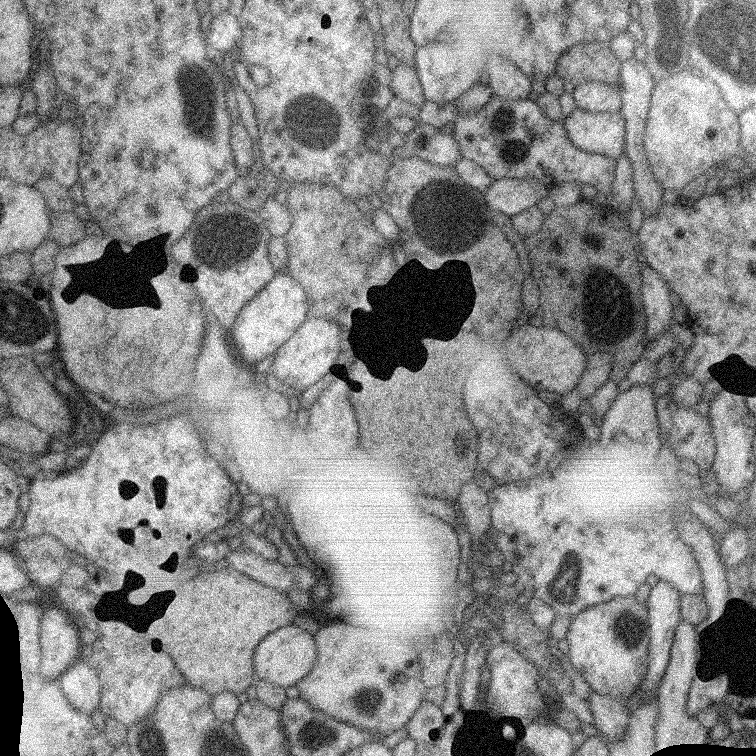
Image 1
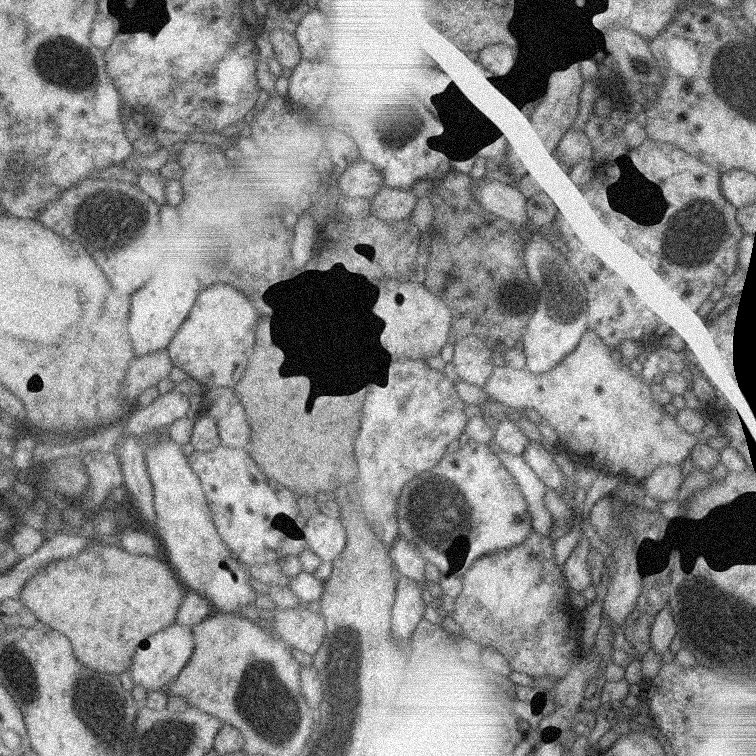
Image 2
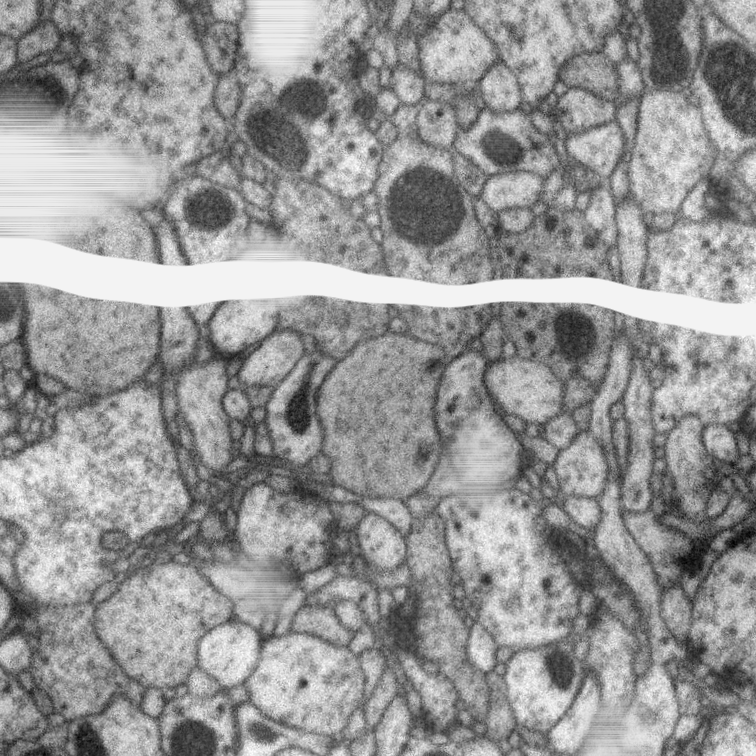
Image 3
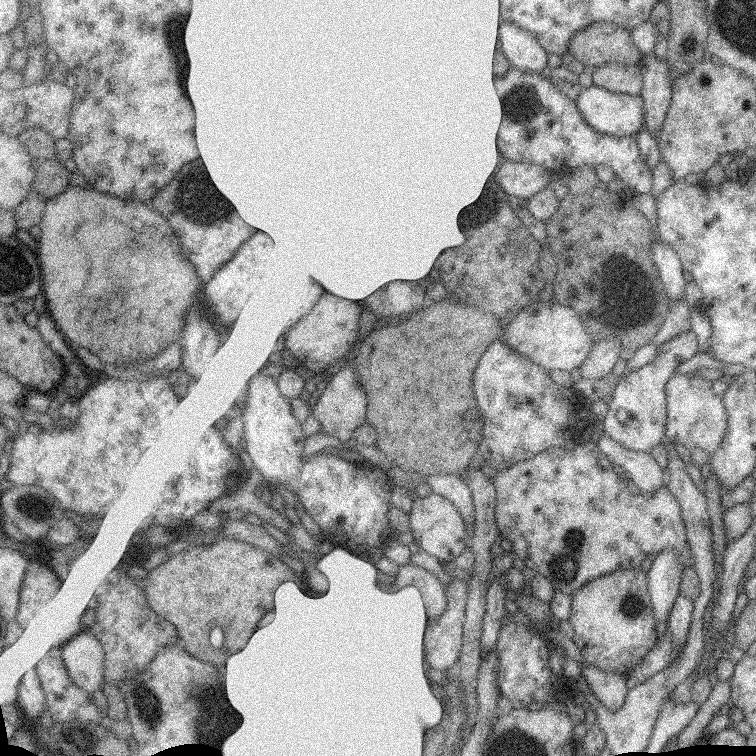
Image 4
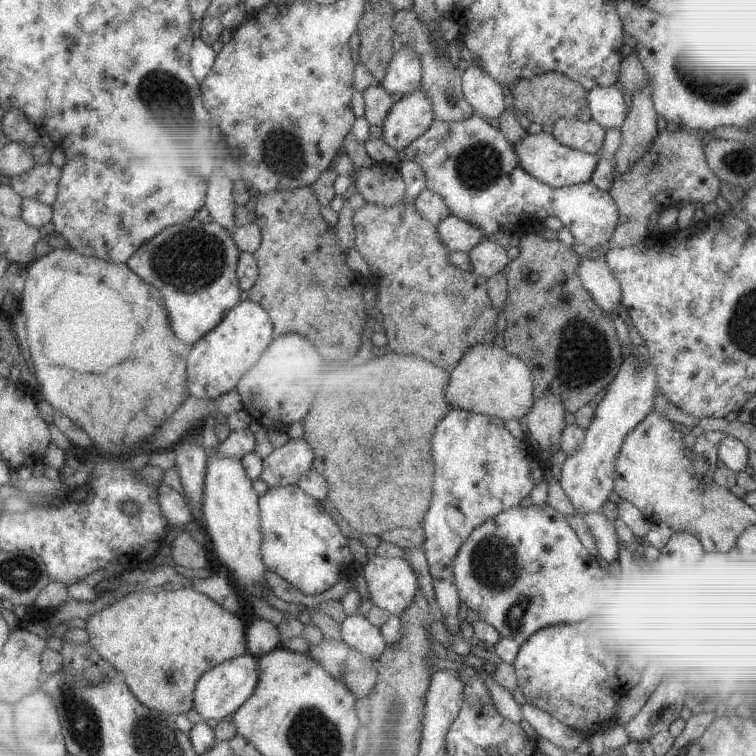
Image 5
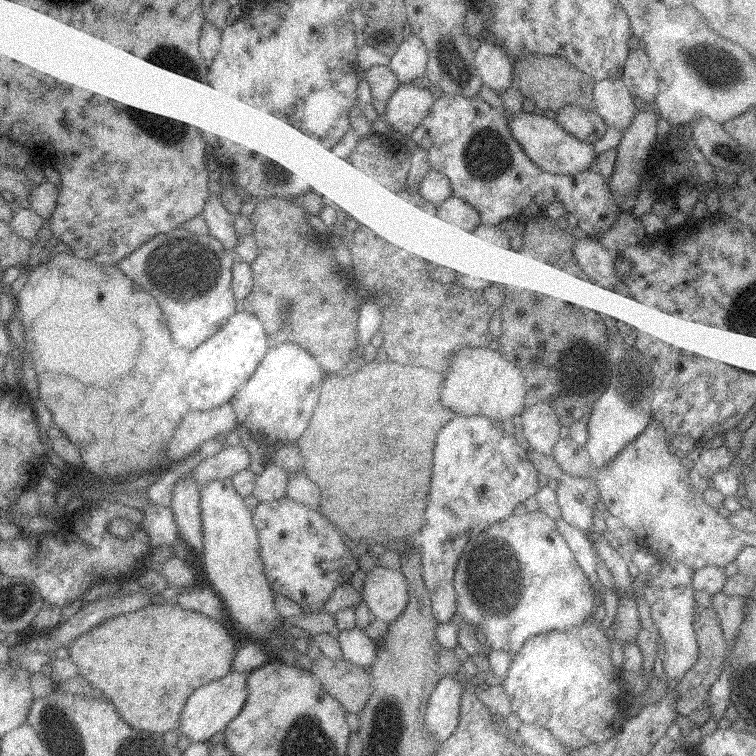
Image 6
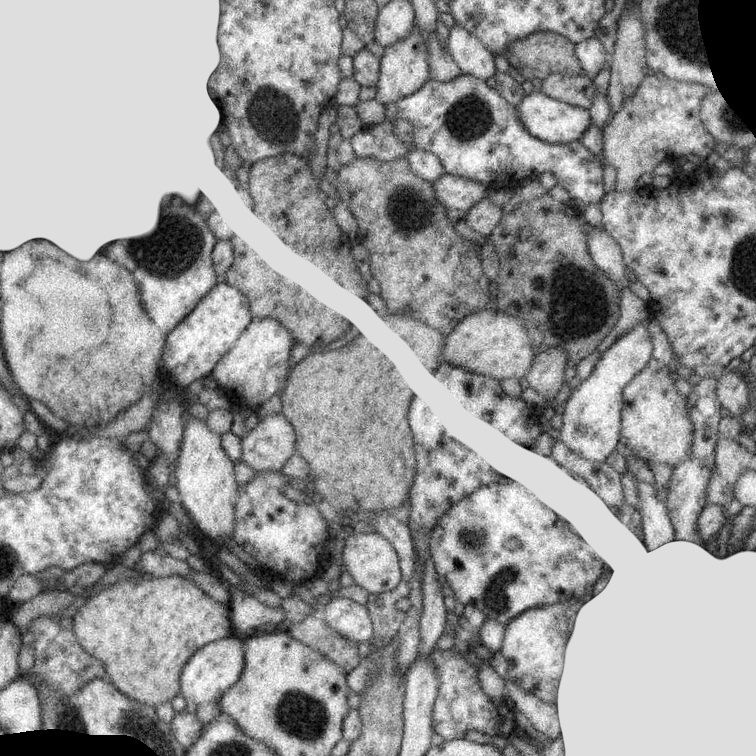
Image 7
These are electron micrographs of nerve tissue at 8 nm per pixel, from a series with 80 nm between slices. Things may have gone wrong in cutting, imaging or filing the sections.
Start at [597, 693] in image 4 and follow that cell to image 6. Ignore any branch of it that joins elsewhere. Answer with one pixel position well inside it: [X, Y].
[540, 740]

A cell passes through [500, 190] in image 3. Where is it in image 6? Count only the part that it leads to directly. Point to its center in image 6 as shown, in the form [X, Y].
[453, 216]

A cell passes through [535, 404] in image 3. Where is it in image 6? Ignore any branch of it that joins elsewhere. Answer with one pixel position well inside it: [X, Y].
[480, 382]

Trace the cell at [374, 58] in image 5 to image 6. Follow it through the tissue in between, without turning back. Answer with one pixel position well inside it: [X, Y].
[383, 3]

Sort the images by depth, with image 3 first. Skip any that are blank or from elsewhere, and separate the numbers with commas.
3, 1, 4, 7, 5, 6, 2

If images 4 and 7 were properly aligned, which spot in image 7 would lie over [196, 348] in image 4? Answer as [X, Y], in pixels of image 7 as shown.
[156, 403]

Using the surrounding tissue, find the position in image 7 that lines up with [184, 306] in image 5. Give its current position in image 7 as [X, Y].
[160, 289]

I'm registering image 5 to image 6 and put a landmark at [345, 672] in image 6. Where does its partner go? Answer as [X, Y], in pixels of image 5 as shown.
[350, 659]

